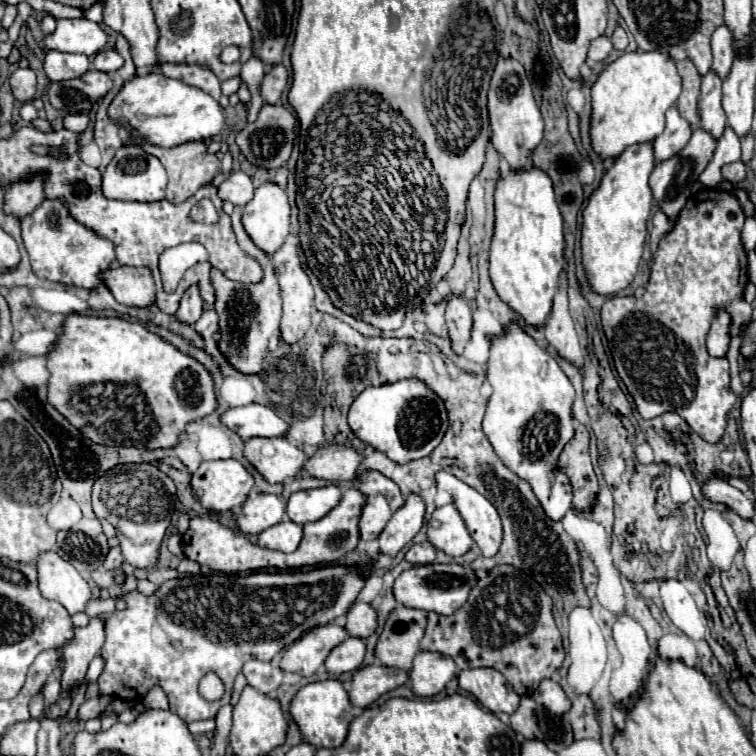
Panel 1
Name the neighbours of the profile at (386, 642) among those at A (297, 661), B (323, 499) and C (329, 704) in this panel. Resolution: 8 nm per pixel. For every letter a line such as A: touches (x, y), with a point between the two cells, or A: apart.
A: apart
B: apart
C: apart

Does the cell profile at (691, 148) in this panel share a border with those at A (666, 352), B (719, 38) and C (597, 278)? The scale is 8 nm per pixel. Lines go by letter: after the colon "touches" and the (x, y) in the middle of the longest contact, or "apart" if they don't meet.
A: touches (682, 207)
B: apart
C: touches (649, 186)

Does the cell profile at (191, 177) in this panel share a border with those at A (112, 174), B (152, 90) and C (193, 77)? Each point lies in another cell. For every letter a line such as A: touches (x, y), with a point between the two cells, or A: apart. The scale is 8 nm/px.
A: touches (159, 161)
B: touches (170, 147)
C: apart

